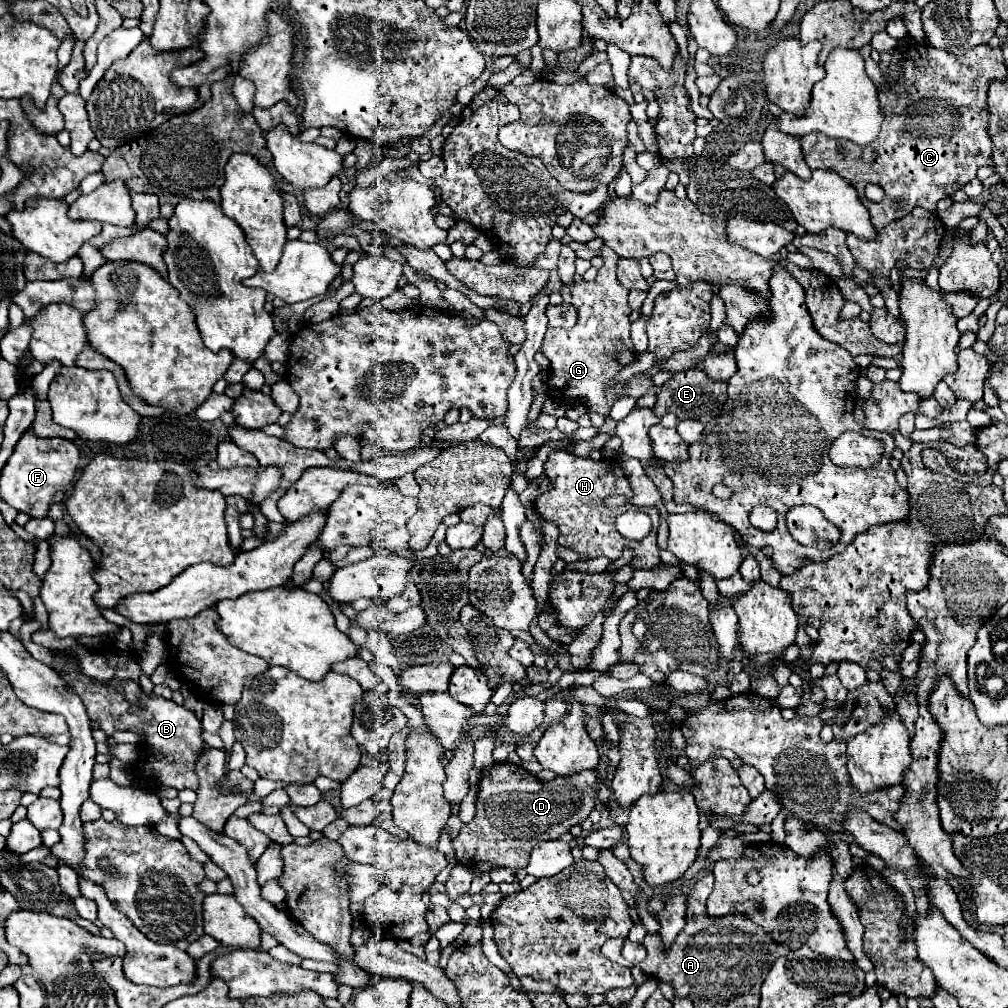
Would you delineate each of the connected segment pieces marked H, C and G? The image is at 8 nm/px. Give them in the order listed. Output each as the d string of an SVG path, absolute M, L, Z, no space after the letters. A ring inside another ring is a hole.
M557 450L557 452L549 454L549 460L545 462L545 474L555 484L555 490L545 492L541 498L537 498L535 508L537 508L537 512L541 514L543 520L557 524L557 528L559 528L557 544L559 546L571 548L571 550L575 550L575 552L579 552L581 556L587 556L587 558L605 556L613 562L617 558L621 558L625 548L629 548L629 550L635 552L635 560L629 562L629 566L633 570L655 568L661 562L659 546L657 546L657 540L655 540L657 538L657 528L659 528L659 510L657 508L637 508L631 502L627 502L619 508L607 508L603 504L603 500L607 496L613 496L613 494L623 494L623 496L627 496L627 500L633 498L633 490L629 486L629 480L623 474L619 464L615 466L609 460L593 462L591 458L581 458L581 456L569 454L565 450ZM627 510L641 510L641 512L647 512L651 516L653 528L651 528L651 534L647 538L635 542L635 540L623 538L617 532L613 522L621 512L627 512Z
M909 40L909 44L901 50L903 54L903 76L897 84L887 90L889 82L879 86L879 102L885 114L881 134L867 146L857 146L847 140L831 140L819 134L807 134L801 138L803 160L811 170L833 170L839 172L859 194L859 200L867 206L871 214L871 222L875 228L883 228L889 222L907 216L915 206L935 212L937 202L941 198L949 198L955 190L961 190L963 184L975 178L979 166L989 166L991 160L991 138L987 134L987 88L991 80L1004 80L1007 68L1003 64L1003 54L999 48L991 48L987 44L975 46L965 56L955 58L945 50L931 48L929 44L917 44ZM877 184L885 190L885 198L881 202L871 202L865 198L865 186ZM899 202L903 204L901 212L891 206Z
M607 246L601 248L601 256L605 264L599 268L595 280L581 284L573 282L573 308L579 314L577 324L571 330L549 328L541 352L551 362L547 394L557 404L583 400L589 412L607 416L617 396L613 396L613 388L605 390L605 382L611 380L621 368L635 362L635 352L629 338L631 308L627 304L627 288L619 284L615 274L619 256L615 256L615 252Z

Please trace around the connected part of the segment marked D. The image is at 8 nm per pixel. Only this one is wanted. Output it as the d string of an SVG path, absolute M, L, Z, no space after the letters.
M495 762L481 772L475 818L455 838L455 858L469 870L491 872L493 868L525 868L531 846L541 840L557 840L575 824L581 824L595 808L597 770L557 776L551 782L537 780L513 762Z

